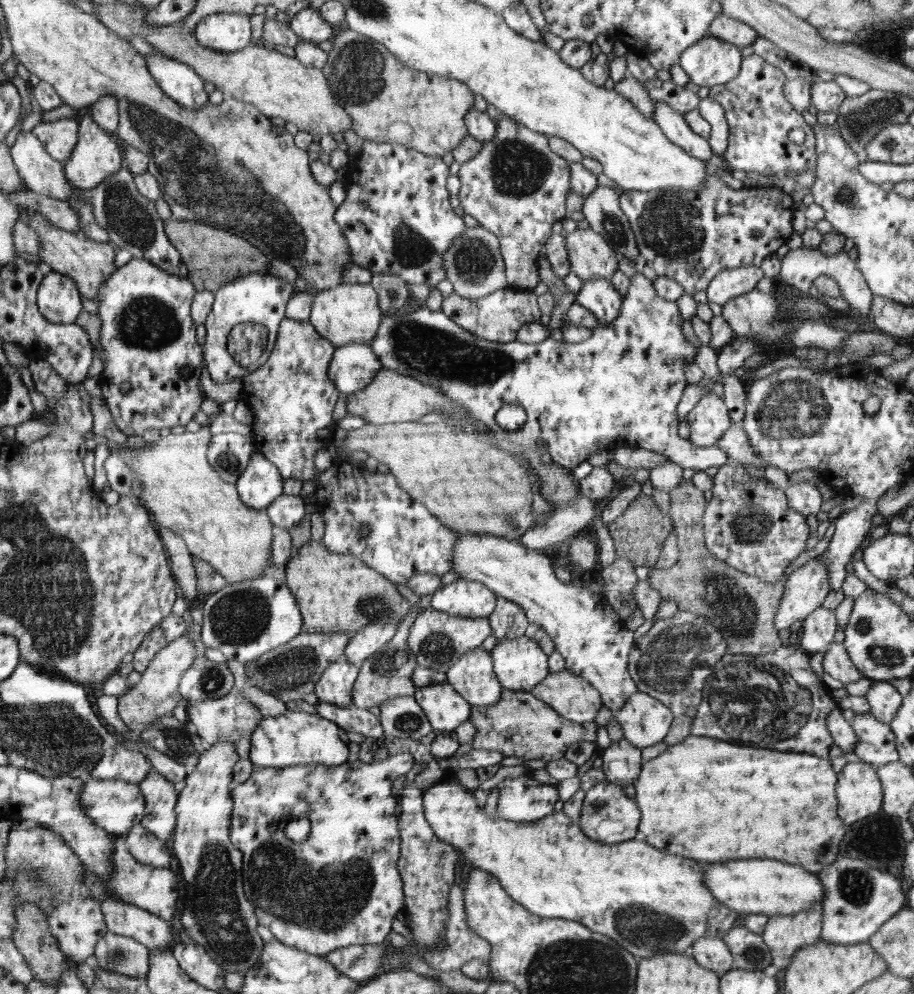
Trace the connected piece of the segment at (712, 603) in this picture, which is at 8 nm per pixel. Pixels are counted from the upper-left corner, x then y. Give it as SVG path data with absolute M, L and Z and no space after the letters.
M691 479L683 480L669 492L669 516L674 521L678 538L679 556L669 570L651 568L648 583L658 591L661 600L674 600L680 611L690 611L706 617L723 634L727 652L737 655L762 655L777 651L784 644L774 627L784 585L783 577L773 584L748 576L721 560L716 560L706 548L703 514L706 508L704 492Z

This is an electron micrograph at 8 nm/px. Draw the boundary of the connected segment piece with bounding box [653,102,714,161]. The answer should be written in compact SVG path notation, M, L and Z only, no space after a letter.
M655 102L653 119L659 124L666 138L689 152L692 156L707 161L714 153L707 138L696 134L684 118L664 102Z

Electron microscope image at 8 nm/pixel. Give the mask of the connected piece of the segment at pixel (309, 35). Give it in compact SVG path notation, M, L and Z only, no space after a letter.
M305 7L291 18L291 29L305 42L324 42L336 34L335 26L326 22L313 7Z

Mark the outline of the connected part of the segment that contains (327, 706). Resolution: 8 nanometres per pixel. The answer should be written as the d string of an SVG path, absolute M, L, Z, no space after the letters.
M322 700L315 704L315 708L318 715L331 720L346 732L358 732L377 740L384 738L379 717L370 713L368 709L361 709L353 704L348 708L342 708Z

